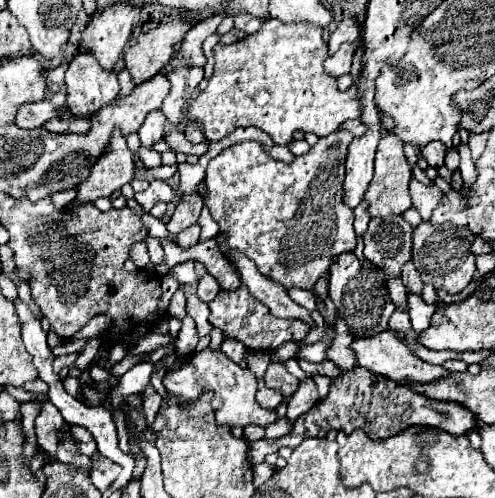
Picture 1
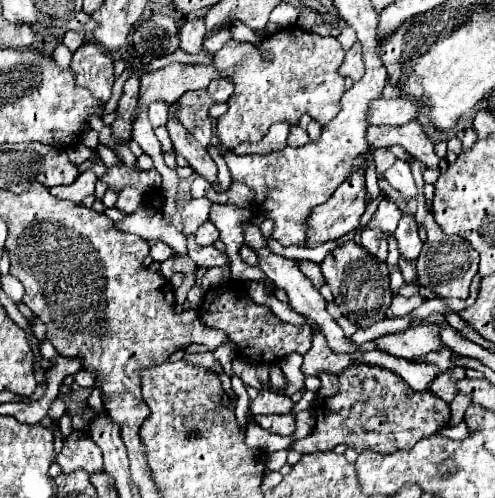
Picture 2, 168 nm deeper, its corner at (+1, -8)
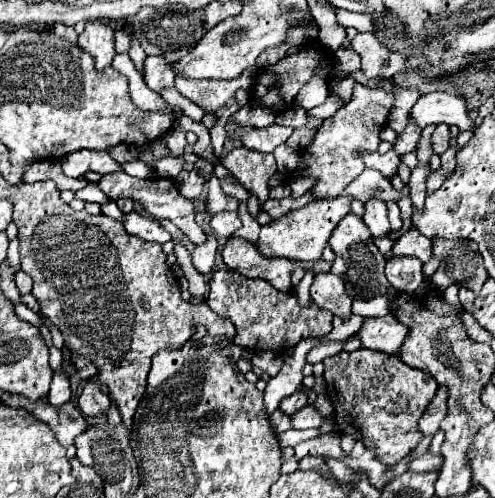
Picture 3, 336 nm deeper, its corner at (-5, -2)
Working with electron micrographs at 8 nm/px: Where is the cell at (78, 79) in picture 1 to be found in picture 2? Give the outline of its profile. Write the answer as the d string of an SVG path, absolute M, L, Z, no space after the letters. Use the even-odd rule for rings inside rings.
M86 42L74 52L70 66L80 86L88 88L94 98L108 102L114 84L114 62L106 50Z

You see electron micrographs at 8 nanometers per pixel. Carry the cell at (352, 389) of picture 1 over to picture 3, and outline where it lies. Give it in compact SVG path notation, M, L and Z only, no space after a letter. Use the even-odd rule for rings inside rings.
M360 348L326 358L324 380L326 394L334 406L334 432L362 442L380 462L398 464L422 440L418 420L438 390L430 374L406 366L400 358Z

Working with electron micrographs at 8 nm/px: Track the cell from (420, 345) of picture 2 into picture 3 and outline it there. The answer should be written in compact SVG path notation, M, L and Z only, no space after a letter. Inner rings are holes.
M388 314L384 318L366 318L358 336L364 348L384 352L388 356L398 356L408 334L410 328L398 322L396 316Z

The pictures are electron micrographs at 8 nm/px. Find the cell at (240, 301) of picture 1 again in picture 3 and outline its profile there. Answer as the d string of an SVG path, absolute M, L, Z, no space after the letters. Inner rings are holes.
M234 270L214 272L210 278L210 294L206 304L218 316L232 320L236 326L236 344L254 352L272 350L276 354L288 354L300 340L326 336L332 330L332 314L318 310L318 306L300 306L292 292L276 290L268 280L246 278Z

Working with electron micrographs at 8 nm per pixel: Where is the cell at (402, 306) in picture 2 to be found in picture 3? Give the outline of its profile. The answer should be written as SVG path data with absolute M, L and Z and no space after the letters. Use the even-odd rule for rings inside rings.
M352 316L350 320L342 320L342 318L334 318L332 320L332 332L324 338L324 340L346 340L348 336L352 336L354 332L360 330L360 326L364 324L365 318L361 316Z

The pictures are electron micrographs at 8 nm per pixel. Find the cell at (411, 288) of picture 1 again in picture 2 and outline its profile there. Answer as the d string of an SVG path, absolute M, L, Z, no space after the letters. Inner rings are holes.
M402 214L394 236L398 240L400 254L408 260L416 260L422 250L422 242L418 238L418 222L416 222L414 214Z

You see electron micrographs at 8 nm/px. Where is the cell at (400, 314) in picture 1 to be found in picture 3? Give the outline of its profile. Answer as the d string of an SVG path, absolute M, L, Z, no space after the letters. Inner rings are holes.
M387 202L386 205L388 210L388 219L395 234L393 241L396 242L400 237L398 232L401 230L403 224L400 217L400 210L397 202Z

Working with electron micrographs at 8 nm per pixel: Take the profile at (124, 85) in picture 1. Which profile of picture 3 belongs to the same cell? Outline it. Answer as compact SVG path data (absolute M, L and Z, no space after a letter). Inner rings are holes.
M138 160L138 162L128 162L124 164L124 172L130 174L130 176L136 176L136 178L150 178L150 172L148 172L148 166Z

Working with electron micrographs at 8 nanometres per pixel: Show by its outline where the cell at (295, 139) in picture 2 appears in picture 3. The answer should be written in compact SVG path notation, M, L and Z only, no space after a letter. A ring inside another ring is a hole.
M270 124L268 128L258 128L258 130L252 128L252 130L246 130L238 138L250 150L256 150L256 152L274 152L274 148L280 146L280 144L284 144L293 132L294 128L290 128L290 126Z

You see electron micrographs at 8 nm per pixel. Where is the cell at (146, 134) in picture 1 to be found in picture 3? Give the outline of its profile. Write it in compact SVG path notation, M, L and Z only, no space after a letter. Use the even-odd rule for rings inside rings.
M148 56L144 62L144 80L150 90L162 94L168 88L174 88L174 72L168 68L168 62L162 56Z

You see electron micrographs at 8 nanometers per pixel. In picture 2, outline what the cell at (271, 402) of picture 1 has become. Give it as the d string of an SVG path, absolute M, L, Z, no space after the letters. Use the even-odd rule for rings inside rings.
M260 392L256 400L252 400L252 414L290 414L294 402L284 394Z

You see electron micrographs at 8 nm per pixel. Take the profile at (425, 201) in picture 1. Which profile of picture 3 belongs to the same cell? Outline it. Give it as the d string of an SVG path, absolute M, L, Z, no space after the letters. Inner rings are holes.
M390 150L390 152L384 154L384 156L380 156L378 152L374 152L374 154L366 154L364 162L366 162L368 168L374 168L374 170L382 172L386 178L398 174L398 166L402 164L400 156L398 156L394 150Z

